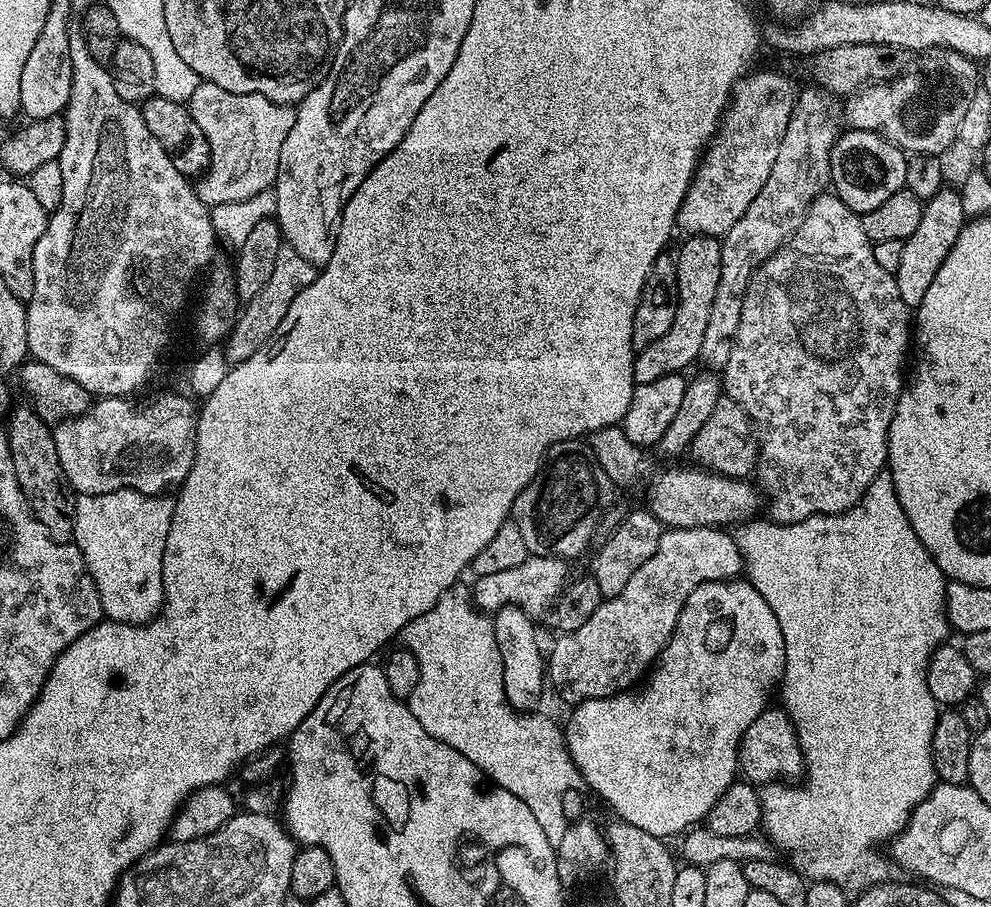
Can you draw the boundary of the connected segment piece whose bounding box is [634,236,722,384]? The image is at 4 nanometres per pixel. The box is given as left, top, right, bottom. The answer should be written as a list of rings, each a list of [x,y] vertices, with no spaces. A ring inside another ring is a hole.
[[[688,236],[681,246],[680,253],[675,253],[678,270],[678,314],[674,314],[674,326],[658,338],[658,342],[650,342],[650,346],[639,349],[634,356],[634,378],[637,384],[655,382],[658,378],[666,378],[666,374],[683,373],[684,368],[694,365],[700,359],[702,338],[706,335],[706,325],[710,322],[710,310],[714,307],[714,294],[718,294],[718,278],[722,278],[722,246],[714,236]]]

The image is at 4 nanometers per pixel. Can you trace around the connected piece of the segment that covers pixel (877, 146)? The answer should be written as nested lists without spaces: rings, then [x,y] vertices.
[[[866,130],[841,131],[834,146],[830,150],[830,177],[831,191],[843,202],[849,210],[863,214],[882,206],[890,194],[901,191],[906,182],[906,166],[908,156],[903,148],[890,143],[876,132]]]

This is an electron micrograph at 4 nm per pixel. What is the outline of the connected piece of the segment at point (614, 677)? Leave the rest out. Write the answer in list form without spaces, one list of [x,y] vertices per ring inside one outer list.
[[[670,528],[663,534],[658,542],[658,550],[650,558],[646,558],[646,562],[642,562],[642,566],[638,566],[638,571],[630,578],[630,582],[626,582],[622,594],[605,598],[598,606],[598,610],[594,610],[594,615],[589,618],[582,626],[578,626],[578,630],[573,632],[565,632],[557,635],[556,645],[552,648],[552,653],[548,652],[546,656],[546,676],[556,687],[556,692],[564,700],[569,700],[569,705],[575,706],[583,702],[583,700],[593,700],[594,698],[606,698],[607,696],[616,696],[619,692],[627,692],[637,683],[636,679],[643,677],[656,663],[656,657],[660,655],[660,651],[668,644],[668,639],[672,637],[672,631],[676,628],[678,618],[684,609],[686,598],[694,591],[699,584],[705,584],[711,580],[734,580],[744,572],[744,559],[738,550],[738,546],[734,542],[731,531],[722,528]]]

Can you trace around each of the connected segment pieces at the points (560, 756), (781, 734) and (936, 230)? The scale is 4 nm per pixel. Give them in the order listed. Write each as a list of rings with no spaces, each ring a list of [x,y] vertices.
[[[457,582],[442,594],[442,598],[438,598],[438,602],[434,602],[434,606],[430,606],[430,610],[418,614],[414,622],[407,624],[400,631],[399,639],[403,647],[409,648],[414,658],[418,658],[418,686],[414,686],[406,703],[430,738],[438,738],[438,742],[458,750],[458,754],[470,758],[470,762],[474,762],[474,766],[478,766],[492,783],[502,790],[510,790],[514,798],[522,798],[530,814],[534,814],[538,821],[538,827],[546,833],[550,846],[557,849],[570,825],[562,810],[562,798],[566,790],[581,783],[580,772],[570,758],[559,723],[556,725],[540,710],[517,711],[508,703],[492,619],[489,613],[476,607],[469,585]]]
[[[769,706],[762,714],[758,714],[758,718],[754,718],[754,722],[750,722],[746,734],[740,740],[738,772],[747,783],[757,786],[777,782],[796,782],[803,777],[804,755],[792,720],[783,707]]]
[[[945,186],[938,194],[934,194],[926,201],[922,222],[918,222],[914,234],[910,234],[910,238],[904,241],[902,258],[898,270],[894,273],[898,282],[898,294],[902,294],[902,302],[906,302],[910,310],[919,308],[922,298],[926,298],[926,290],[930,290],[930,282],[934,282],[942,262],[946,262],[946,254],[950,254],[954,242],[958,242],[958,234],[965,223],[962,198],[955,187]]]

